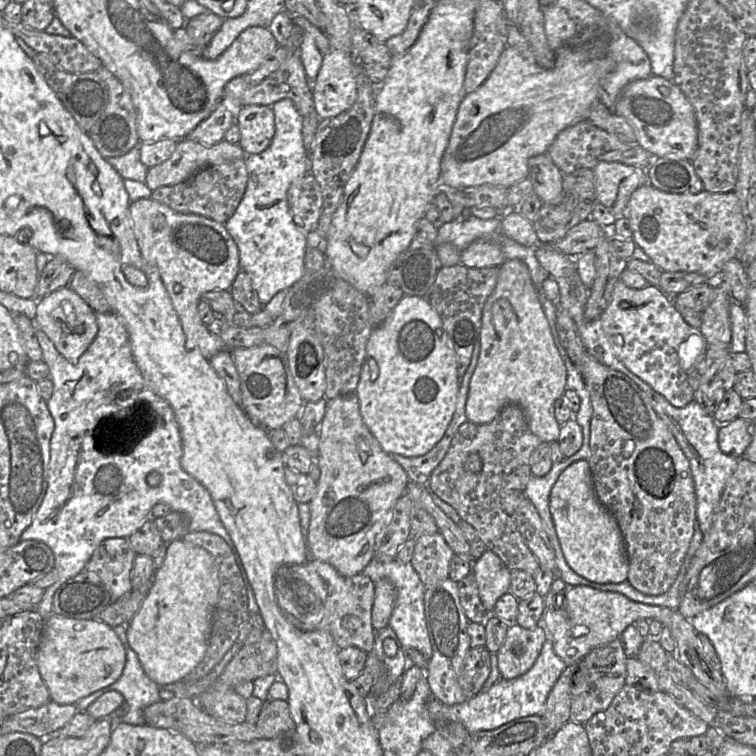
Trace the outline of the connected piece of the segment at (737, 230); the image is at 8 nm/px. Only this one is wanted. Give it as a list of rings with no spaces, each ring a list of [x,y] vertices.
[[[648,183],[632,193],[626,217],[632,226],[632,240],[658,268],[665,272],[698,273],[709,281],[721,275],[726,262],[740,256],[746,238],[746,223],[734,192],[712,193],[703,190],[699,194],[675,194],[660,191]]]

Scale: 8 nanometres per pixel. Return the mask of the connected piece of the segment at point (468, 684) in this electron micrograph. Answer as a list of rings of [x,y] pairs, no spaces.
[[[485,645],[471,648],[466,653],[458,683],[468,699],[482,691],[483,685],[490,674],[490,654],[491,652]]]

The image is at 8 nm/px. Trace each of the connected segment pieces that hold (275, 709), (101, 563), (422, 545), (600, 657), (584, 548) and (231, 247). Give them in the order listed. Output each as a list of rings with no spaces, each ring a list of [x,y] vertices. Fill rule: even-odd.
[[[279,699],[263,702],[256,727],[262,739],[273,739],[285,731],[295,729],[288,702]]]
[[[108,538],[94,551],[85,569],[99,576],[114,602],[132,591],[131,572],[135,556],[136,553],[127,538]]]
[[[438,531],[432,535],[415,537],[411,564],[425,588],[430,588],[449,577],[449,567],[455,554]]]
[[[619,638],[597,647],[578,661],[578,670],[574,673],[572,679],[570,721],[584,724],[593,715],[606,710],[610,706],[615,696],[626,684],[627,659],[623,643]]]
[[[578,461],[562,473],[551,491],[550,511],[564,557],[574,572],[599,584],[627,581],[625,541],[616,518],[597,498],[589,461]]]
[[[152,198],[130,201],[129,213],[142,257],[159,270],[186,338],[186,348],[198,349],[210,360],[219,351],[229,349],[225,342],[210,332],[199,317],[197,305],[201,296],[212,290],[230,290],[239,270],[239,250],[224,224],[193,213],[180,213]]]

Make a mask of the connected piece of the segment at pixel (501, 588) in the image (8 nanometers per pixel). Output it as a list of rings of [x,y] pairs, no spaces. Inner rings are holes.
[[[486,549],[480,558],[473,560],[471,574],[476,580],[480,600],[489,616],[497,600],[509,592],[511,572],[494,552]]]

